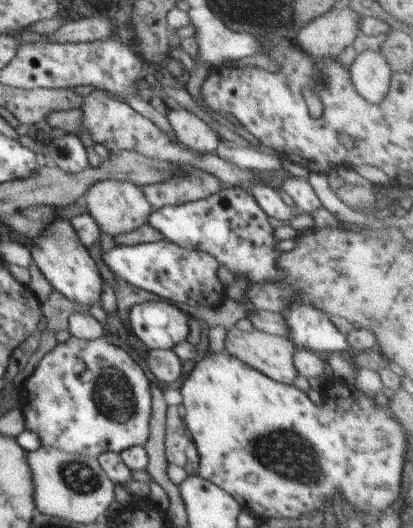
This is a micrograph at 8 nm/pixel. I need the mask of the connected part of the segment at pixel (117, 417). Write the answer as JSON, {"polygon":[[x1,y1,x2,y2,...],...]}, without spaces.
{"polygon":[[106,333,93,340,82,340,71,334,68,341,59,343,46,353,31,375,17,384,24,427,38,435,42,447,96,459,102,453,120,453,129,447,144,447,150,437,151,382,144,369,124,349,109,341]]}

